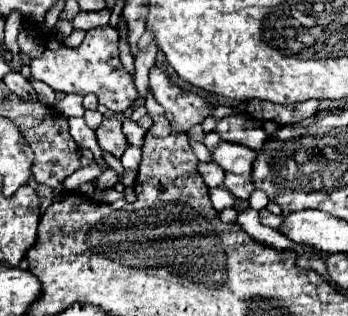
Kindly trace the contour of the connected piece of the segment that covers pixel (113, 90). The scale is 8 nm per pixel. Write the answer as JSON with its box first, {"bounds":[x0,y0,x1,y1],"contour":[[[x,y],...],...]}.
{"bounds":[29,25,139,113],"contour":[[[111,25],[98,27],[95,32],[91,30],[90,33],[90,37],[85,37],[77,49],[69,49],[59,41],[45,41],[45,53],[37,57],[37,73],[36,58],[29,65],[32,77],[47,83],[53,91],[79,95],[95,93],[99,97],[99,103],[103,103],[107,109],[123,113],[139,95],[131,75],[119,61],[119,33]]]}

